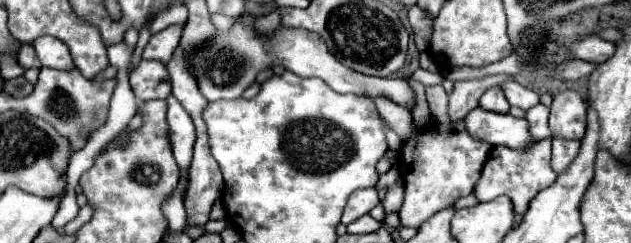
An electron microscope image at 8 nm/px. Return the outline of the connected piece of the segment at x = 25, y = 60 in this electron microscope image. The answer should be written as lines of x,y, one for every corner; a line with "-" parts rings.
24,43
24,45
22,45
18,63
20,63
24,69
30,69
30,67
40,69
40,61
38,61
38,57
36,57
36,53
34,53
34,49
32,49
30,43

